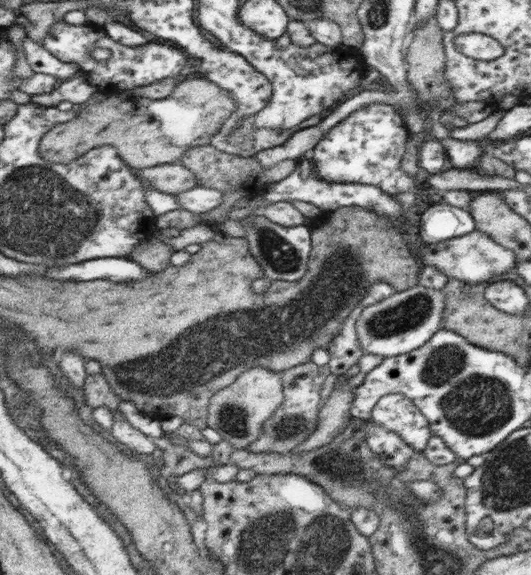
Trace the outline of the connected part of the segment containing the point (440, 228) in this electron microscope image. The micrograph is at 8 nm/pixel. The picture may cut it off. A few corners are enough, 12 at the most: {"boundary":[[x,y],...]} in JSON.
{"boundary":[[444,201],[425,210],[420,235],[435,244],[471,233],[469,210]]}

